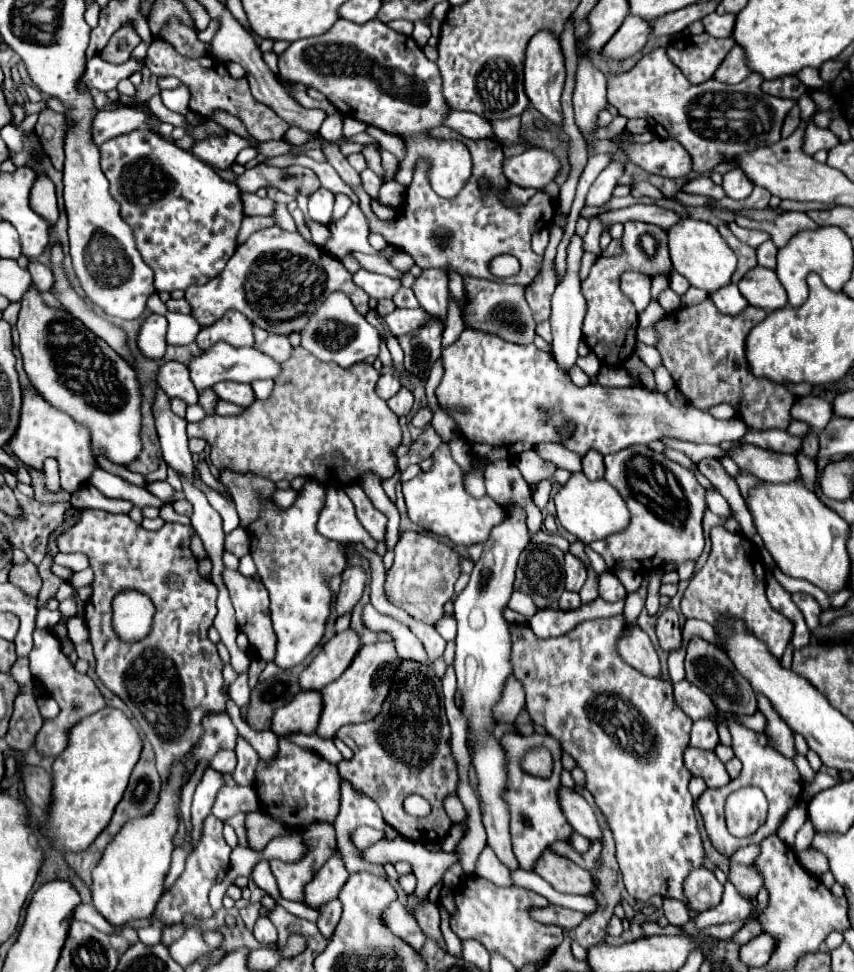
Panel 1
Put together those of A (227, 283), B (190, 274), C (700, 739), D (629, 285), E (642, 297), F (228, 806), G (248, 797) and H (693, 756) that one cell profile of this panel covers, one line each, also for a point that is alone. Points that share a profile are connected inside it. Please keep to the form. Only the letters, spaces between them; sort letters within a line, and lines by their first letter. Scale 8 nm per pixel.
A
B
C
D E
F G
H

